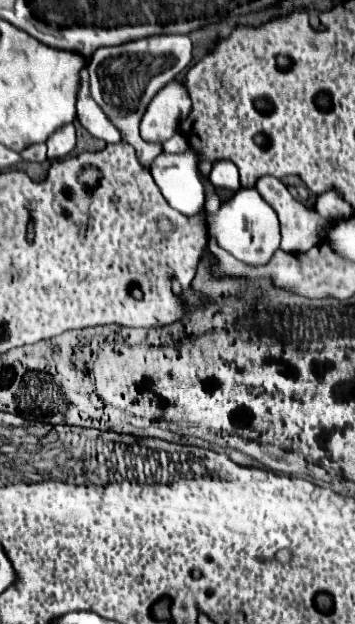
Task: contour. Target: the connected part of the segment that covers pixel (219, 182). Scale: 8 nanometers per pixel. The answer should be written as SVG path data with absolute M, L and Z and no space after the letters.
M216 160L212 164L208 178L216 188L228 188L228 190L240 188L238 168L232 162L226 162L226 160Z

